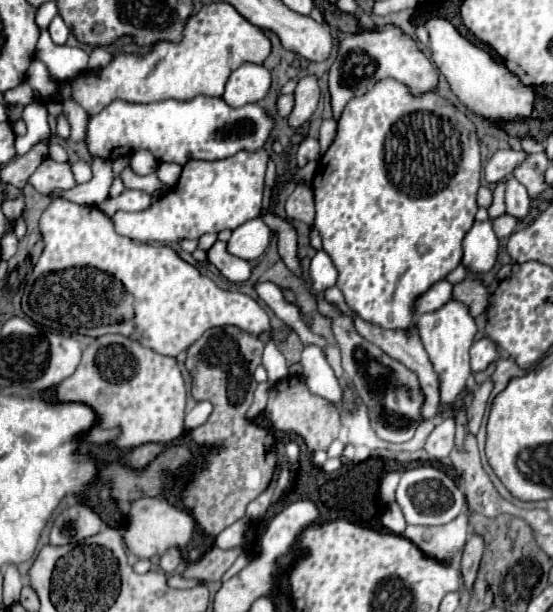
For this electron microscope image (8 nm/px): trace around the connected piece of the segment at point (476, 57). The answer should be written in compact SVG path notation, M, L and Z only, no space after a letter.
M430 19L428 35L432 63L446 77L460 103L466 105L474 115L490 123L530 117L534 105L534 87L524 85L518 75L514 75L498 57L462 37L448 19Z

